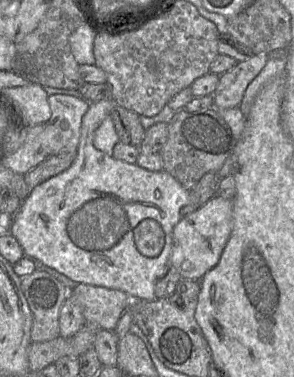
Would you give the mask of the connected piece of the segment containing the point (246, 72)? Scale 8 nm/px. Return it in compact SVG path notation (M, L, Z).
M260 53L238 62L232 69L220 75L213 93L212 108L239 107L250 82L260 73L268 61L268 54Z

